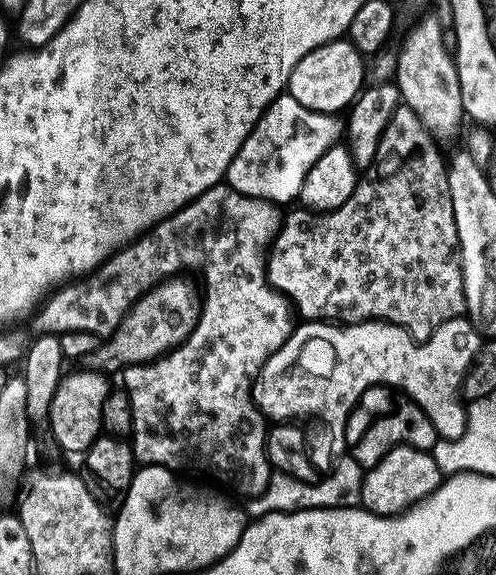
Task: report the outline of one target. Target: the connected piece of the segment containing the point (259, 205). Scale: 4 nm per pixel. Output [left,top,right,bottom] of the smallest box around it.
[33,185,296,497]

